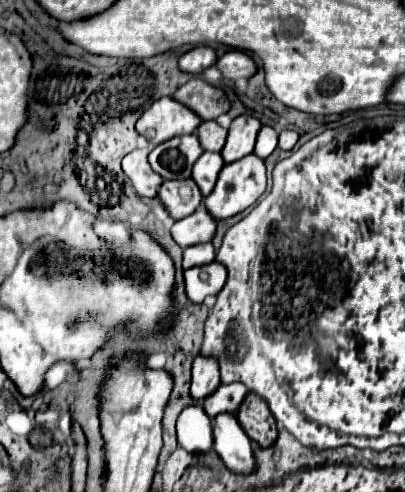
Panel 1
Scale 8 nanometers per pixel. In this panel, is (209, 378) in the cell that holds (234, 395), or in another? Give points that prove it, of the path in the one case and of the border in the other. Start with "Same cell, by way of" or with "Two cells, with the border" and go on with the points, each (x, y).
Two cells, with the border (202, 403), (204, 399), (207, 399), (221, 386)

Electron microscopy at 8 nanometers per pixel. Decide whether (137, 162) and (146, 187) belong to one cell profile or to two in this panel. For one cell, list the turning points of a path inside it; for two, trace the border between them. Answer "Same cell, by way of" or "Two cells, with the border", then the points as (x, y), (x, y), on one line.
Same cell, by way of (138, 175)

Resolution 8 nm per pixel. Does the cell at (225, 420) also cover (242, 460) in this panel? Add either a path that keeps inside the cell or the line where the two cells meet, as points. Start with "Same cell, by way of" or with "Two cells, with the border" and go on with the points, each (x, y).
Same cell, by way of (228, 459)

